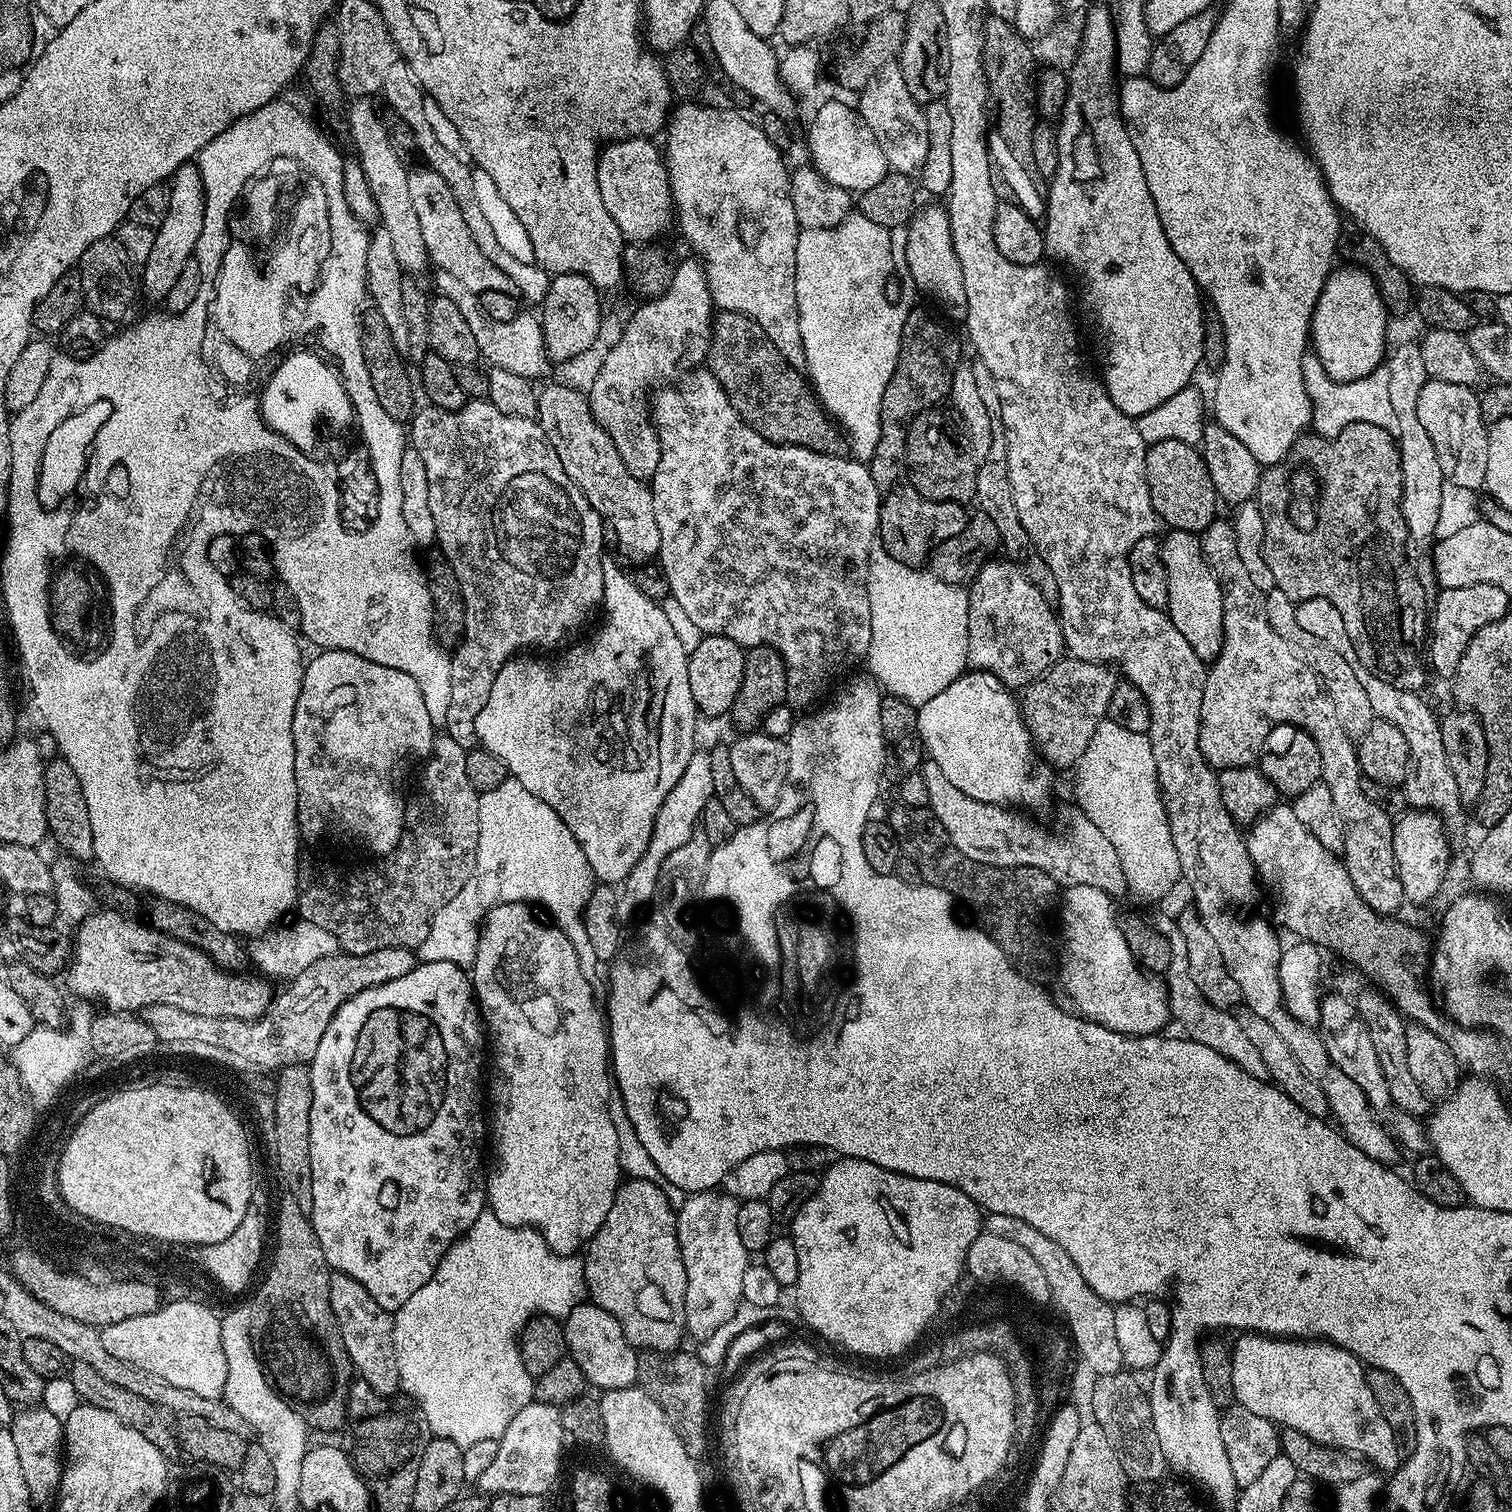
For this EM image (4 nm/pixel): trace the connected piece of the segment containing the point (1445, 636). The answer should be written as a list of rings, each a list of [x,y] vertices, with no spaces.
[[[1489,584],[1445,588],[1439,594],[1430,610],[1430,641],[1426,654],[1434,672],[1451,678],[1458,670],[1458,662],[1462,662],[1462,654],[1466,654],[1466,646],[1470,646],[1470,638],[1474,638],[1482,626],[1501,620],[1510,607],[1510,598],[1506,590]]]

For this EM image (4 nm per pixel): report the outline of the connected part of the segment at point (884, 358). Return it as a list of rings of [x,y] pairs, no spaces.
[[[851,214],[836,228],[801,231],[798,238],[798,250],[794,254],[794,262],[796,263],[794,290],[798,298],[798,330],[802,330],[802,346],[806,350],[806,376],[824,411],[846,433],[846,444],[851,455],[861,462],[871,460],[874,454],[874,446],[878,446],[882,394],[886,390],[890,378],[896,372],[900,341],[904,339],[905,313],[899,307],[886,302],[885,291],[883,290],[883,287],[886,286],[886,280],[894,275],[894,268],[892,268],[892,236],[893,233],[889,229],[878,226],[878,222],[870,222],[870,218],[859,214]]]

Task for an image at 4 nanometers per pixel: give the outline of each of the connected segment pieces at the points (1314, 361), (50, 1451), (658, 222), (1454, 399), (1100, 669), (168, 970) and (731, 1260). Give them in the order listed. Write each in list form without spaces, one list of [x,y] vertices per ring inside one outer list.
[[[1309,350],[1302,358],[1302,382],[1312,403],[1311,427],[1325,438],[1339,437],[1351,424],[1373,424],[1386,429],[1395,425],[1394,409],[1390,402],[1390,370],[1386,366],[1375,368],[1354,382],[1339,384],[1328,377],[1315,352]]]
[[[28,1406],[13,1415],[10,1431],[33,1505],[51,1505],[57,1499],[64,1473],[64,1420],[43,1406]]]
[[[625,138],[623,140],[614,140],[605,143],[599,149],[598,159],[596,162],[596,177],[598,178],[598,194],[602,194],[602,206],[606,206],[606,214],[610,214],[610,218],[614,218],[614,226],[618,226],[620,235],[628,242],[656,242],[661,238],[660,235],[667,230],[668,227],[673,227],[674,224],[674,205],[672,203],[672,191],[668,185],[668,167],[664,165],[664,158],[659,147],[656,148],[651,144],[651,139],[648,138]]]
[[[1429,378],[1418,398],[1418,422],[1422,422],[1426,434],[1430,434],[1430,442],[1434,442],[1434,454],[1438,454],[1438,466],[1442,466],[1445,481],[1480,490],[1486,478],[1489,425],[1482,418],[1480,396],[1472,392],[1475,391],[1466,384]]]
[[[1062,658],[1023,689],[1019,702],[1024,725],[1032,735],[1037,752],[1053,769],[1071,769],[1080,761],[1082,754],[1086,754],[1086,746],[1090,746],[1094,730],[1098,730],[1107,717],[1116,683],[1117,673],[1107,664]]]
[[[99,912],[87,916],[75,929],[72,963],[66,969],[68,992],[70,990],[76,996],[86,996],[90,1002],[100,996],[105,1009],[132,1014],[155,1004],[174,1006],[186,1014],[202,1014],[206,1018],[258,1020],[268,1011],[274,992],[268,989],[267,979],[221,968],[203,950],[159,932],[148,922],[139,924],[136,920],[127,920],[120,912]]]
[[[713,1190],[710,1192],[693,1192],[687,1197],[688,1200],[684,1205],[679,1205],[676,1213],[676,1233],[678,1234],[678,1242],[682,1250],[682,1266],[686,1266],[686,1322],[684,1323],[687,1335],[693,1336],[696,1342],[706,1340],[711,1336],[716,1336],[716,1331],[720,1326],[731,1324],[733,1316],[740,1311],[744,1295],[742,1294],[742,1274],[746,1274],[750,1263],[750,1253],[746,1250],[746,1246],[742,1246],[742,1237],[738,1234],[738,1210],[741,1201],[735,1196],[724,1190]]]

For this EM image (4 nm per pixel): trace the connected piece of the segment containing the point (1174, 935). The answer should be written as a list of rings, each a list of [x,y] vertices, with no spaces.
[[[1175,919],[1160,920],[1155,921],[1154,927],[1170,946],[1172,961],[1166,973],[1168,1010],[1171,1019],[1175,1023],[1176,1020],[1180,1023],[1179,1031],[1189,1040],[1202,1042],[1202,1046],[1210,1046],[1210,1050],[1218,1050],[1222,1058],[1230,1058],[1230,1062],[1246,1070],[1246,1074],[1261,1078],[1267,1077],[1266,1065],[1262,1063],[1258,1050],[1254,1050],[1254,1042],[1250,1042],[1246,1030],[1242,1030],[1239,1019],[1231,1011],[1214,1006],[1205,998],[1202,990],[1198,990],[1198,985],[1195,984],[1194,977],[1190,974],[1190,958],[1186,958],[1186,942],[1182,939],[1179,923]]]

